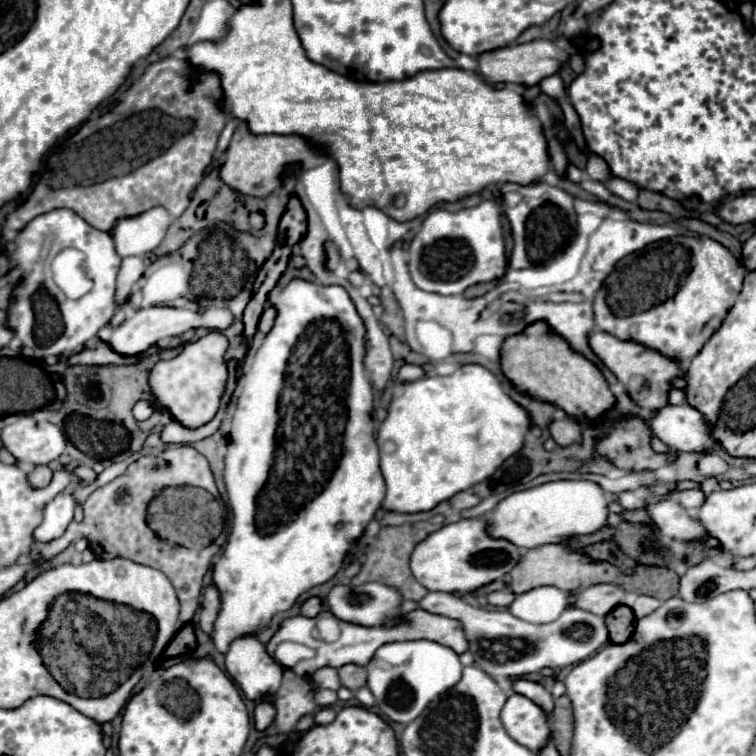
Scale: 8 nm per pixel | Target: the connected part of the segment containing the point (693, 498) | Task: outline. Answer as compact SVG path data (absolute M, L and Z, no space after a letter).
M696 488L696 490L682 490L678 492L676 500L686 508L686 510L696 510L702 502L704 502L704 494Z

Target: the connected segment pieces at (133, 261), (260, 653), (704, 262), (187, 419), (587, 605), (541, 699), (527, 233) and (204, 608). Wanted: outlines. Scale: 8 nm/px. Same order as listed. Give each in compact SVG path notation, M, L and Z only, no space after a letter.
M128 256L122 258L122 266L118 272L118 288L116 288L116 302L124 304L128 294L132 292L132 286L142 278L146 270L146 264L140 256Z
M240 636L226 652L226 670L242 688L248 700L266 700L276 694L282 680L282 666L264 650L254 636Z
M708 236L658 240L624 256L594 296L594 322L618 340L632 340L674 362L690 362L722 324L746 276L744 264Z
M208 332L194 344L188 344L184 352L172 360L160 360L150 374L152 394L156 404L166 408L174 418L178 418L188 428L198 428L214 418L220 396L226 386L228 370L224 364L224 352L228 342L218 332Z
M594 584L578 592L576 606L598 616L606 616L618 604L624 604L626 592L618 584Z
M518 678L512 684L512 690L518 692L518 694L522 694L522 696L528 696L538 706L542 706L546 712L552 712L552 708L554 708L554 696L540 682L530 682L526 678Z
M532 182L526 186L520 184L504 184L502 194L506 192L518 192L520 202L512 208L506 208L506 218L510 222L514 236L524 236L526 244L526 256L532 266L544 264L546 260L552 260L562 248L566 248L576 232L576 212L574 212L574 198L546 182Z
M210 584L204 590L202 604L200 604L200 614L198 614L198 624L208 636L214 632L214 620L216 620L218 612L220 612L220 592L214 584Z

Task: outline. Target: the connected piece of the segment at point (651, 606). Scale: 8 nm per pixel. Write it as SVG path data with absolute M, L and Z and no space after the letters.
M636 596L636 600L630 604L632 612L636 618L644 618L648 616L650 612L654 612L662 602L658 598L652 598L652 596Z

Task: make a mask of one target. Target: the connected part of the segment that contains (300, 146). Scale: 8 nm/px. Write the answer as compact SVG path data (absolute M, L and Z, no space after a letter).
M240 124L228 146L226 162L220 166L220 180L226 186L234 188L234 192L240 192L244 196L268 198L282 184L286 184L288 180L290 182L298 180L300 174L320 166L324 160L326 156L322 152L314 150L298 136L276 136L276 134L254 136L248 132L246 124Z

